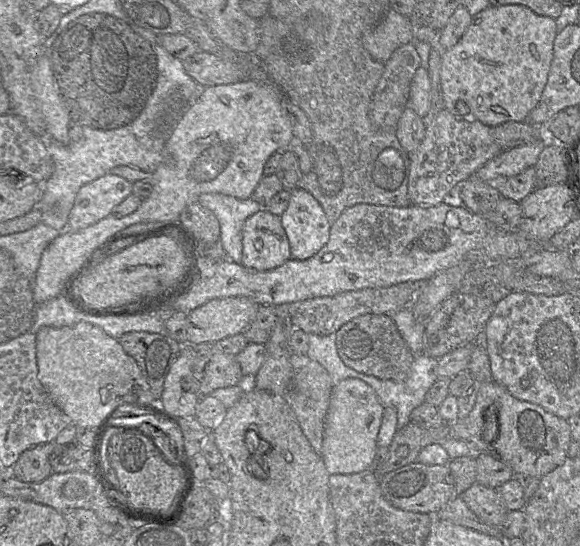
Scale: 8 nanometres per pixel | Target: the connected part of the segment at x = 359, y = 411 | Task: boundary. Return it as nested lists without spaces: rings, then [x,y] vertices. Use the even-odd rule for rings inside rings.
[[[346,378],[333,386],[321,449],[329,474],[351,474],[371,468],[383,409],[375,391],[360,379]]]

